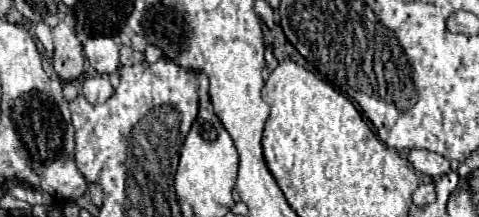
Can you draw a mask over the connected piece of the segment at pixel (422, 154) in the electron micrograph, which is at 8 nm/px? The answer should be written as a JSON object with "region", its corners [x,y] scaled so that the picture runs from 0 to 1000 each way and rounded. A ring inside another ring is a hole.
{"region":[[[860,687],[852,714],[852,742],[864,760],[868,788],[898,806],[902,825],[939,788],[939,751],[923,714],[902,705],[902,696],[885,696],[885,687]]]}

